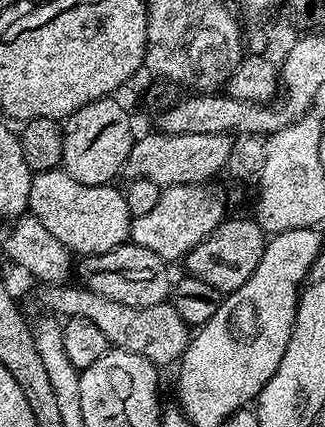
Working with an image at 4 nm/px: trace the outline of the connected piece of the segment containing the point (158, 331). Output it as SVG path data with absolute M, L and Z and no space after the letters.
M78 284L61 286L39 285L34 300L42 311L62 318L84 318L91 320L115 349L136 352L153 364L164 368L166 364L177 363L191 339L190 327L180 316L173 303L149 305L148 308L132 308L131 305L117 303L106 296L100 296Z

